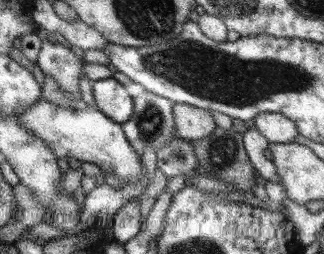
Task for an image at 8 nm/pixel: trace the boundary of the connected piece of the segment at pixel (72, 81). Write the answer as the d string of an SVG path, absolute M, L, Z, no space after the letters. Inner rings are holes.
M43 41L38 59L35 62L41 76L53 76L59 90L65 91L67 98L73 100L75 109L85 108L81 98L80 79L85 76L85 61L71 52L69 47Z

